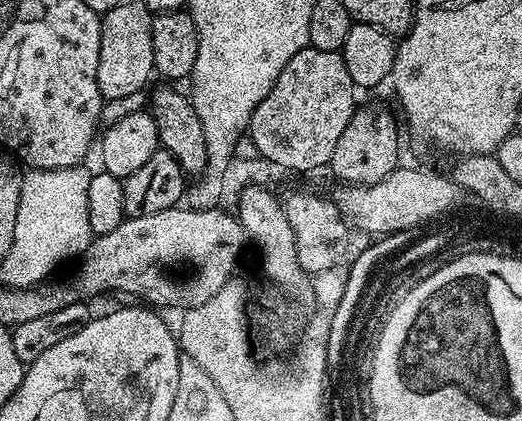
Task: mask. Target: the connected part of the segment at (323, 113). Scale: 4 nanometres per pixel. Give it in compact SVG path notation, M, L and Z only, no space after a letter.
M304 48L292 59L288 59L288 67L280 71L280 79L272 83L272 91L264 95L260 107L250 120L248 136L258 148L258 156L262 161L271 161L282 169L295 169L298 173L306 173L309 169L329 166L332 151L336 151L336 143L344 127L352 119L356 108L354 102L356 86L352 83L352 75L348 75L348 67L344 67L341 52L320 51L319 49Z

